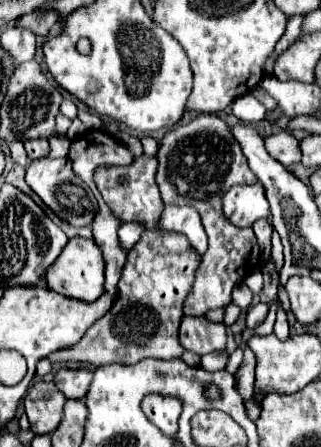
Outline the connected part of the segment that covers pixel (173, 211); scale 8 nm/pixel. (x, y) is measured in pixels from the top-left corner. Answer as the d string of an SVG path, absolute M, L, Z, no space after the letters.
M166 206L158 220L158 230L184 234L188 238L188 244L198 254L202 254L208 248L204 228L200 226L200 216L188 206Z

